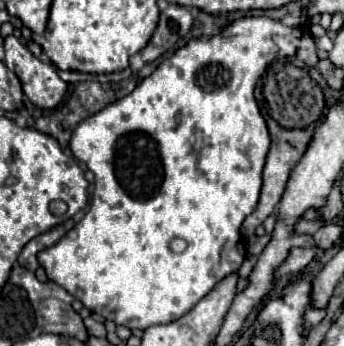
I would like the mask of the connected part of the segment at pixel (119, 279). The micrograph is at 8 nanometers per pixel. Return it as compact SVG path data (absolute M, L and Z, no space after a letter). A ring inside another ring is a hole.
M243 17L235 23L231 23L223 33L201 41L201 39L193 39L189 41L185 47L181 47L179 51L175 51L169 59L165 59L147 79L143 79L133 93L129 93L127 97L107 105L105 109L101 109L99 113L87 117L87 121L83 121L71 137L71 151L73 155L85 163L89 171L93 171L94 190L91 200L91 209L87 211L87 215L65 235L61 237L51 249L43 249L43 253L39 253L39 263L43 265L43 269L47 271L47 277L51 281L55 281L57 285L65 287L71 295L75 295L85 307L89 307L91 311L99 313L105 319L115 321L117 325L125 325L129 329L147 329L151 325L159 325L159 323L171 323L179 317L183 317L195 303L199 303L207 293L211 293L215 289L215 285L219 283L217 277L213 275L213 269L219 265L221 261L221 249L223 249L223 279L231 273L237 273L243 259L245 259L245 245L239 233L239 227L243 223L243 219L247 215L251 215L257 207L259 201L259 191L263 185L263 167L265 167L265 157L269 151L269 131L265 125L265 119L261 117L261 111L255 103L253 97L253 89L257 79L261 77L261 73L267 69L267 65L273 59L285 59L285 57L295 57L299 61L303 61L309 67L315 67L319 57L317 57L317 49L315 49L315 41L313 37L305 35L303 29L293 29L293 27L285 27L281 21L273 21L269 17ZM179 237L187 241L187 249L183 253L173 253L169 249L169 243Z

